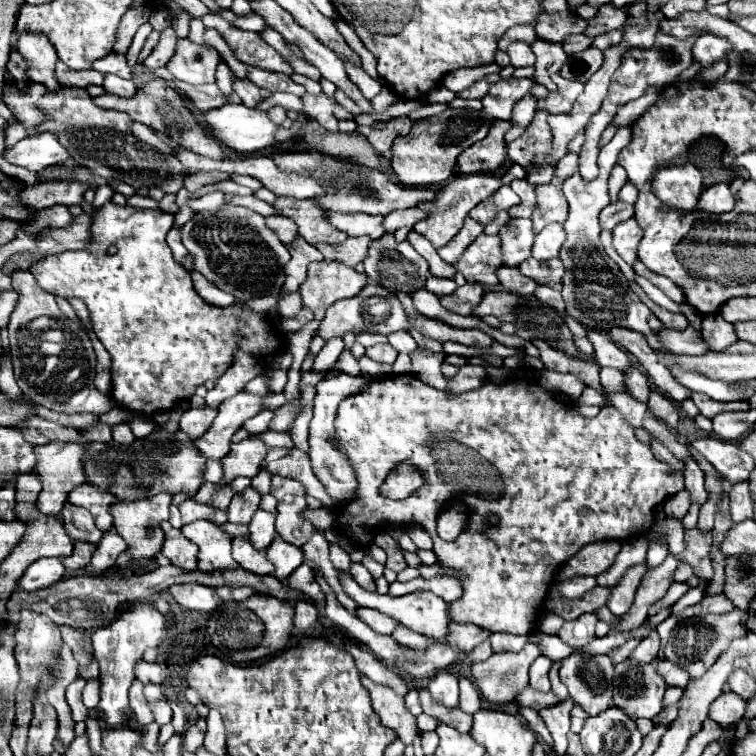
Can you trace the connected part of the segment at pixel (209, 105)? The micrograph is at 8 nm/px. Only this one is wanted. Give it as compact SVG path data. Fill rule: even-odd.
M176 82L176 90L180 94L186 94L188 98L192 98L192 104L202 112L220 108L228 102L240 102L240 96L236 92L232 92L232 96L224 96L216 84L202 84L202 88L194 88L192 84Z

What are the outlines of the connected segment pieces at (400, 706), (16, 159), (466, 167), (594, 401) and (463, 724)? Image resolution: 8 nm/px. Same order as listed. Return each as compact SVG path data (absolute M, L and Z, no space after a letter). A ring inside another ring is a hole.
M362 676L362 686L368 690L372 708L380 716L382 726L394 730L396 738L404 746L410 746L418 736L418 726L416 726L416 718L406 710L404 698L398 696L392 688L376 684L366 676Z
M36 132L16 142L10 150L6 150L4 158L10 164L22 166L32 172L40 172L42 168L50 164L66 162L70 154L66 152L66 148L58 142L58 138L52 132Z
M494 120L484 140L474 142L458 156L458 170L462 174L492 174L506 160L504 134L510 130L510 122Z
M586 386L584 392L580 394L580 398L576 400L576 406L582 406L582 404L588 404L588 406L604 406L604 396L598 390Z
M428 700L428 702L424 702L424 706L426 704L432 704L432 710L428 710L428 712L432 712L432 716L438 718L440 722L450 724L452 728L456 728L462 734L470 732L470 724L472 724L472 716L470 714L462 712L460 708L446 708L444 704L436 702L436 700Z

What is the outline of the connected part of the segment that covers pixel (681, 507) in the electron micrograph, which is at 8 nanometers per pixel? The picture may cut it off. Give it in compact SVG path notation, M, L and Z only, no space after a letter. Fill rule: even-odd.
M684 488L680 492L676 492L666 504L664 504L664 512L666 516L676 516L676 518L682 518L686 516L690 508L690 492Z

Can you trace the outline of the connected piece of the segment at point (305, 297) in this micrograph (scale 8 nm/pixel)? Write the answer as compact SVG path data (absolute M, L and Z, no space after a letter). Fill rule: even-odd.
M312 262L308 266L308 278L300 286L302 304L314 312L314 320L322 320L330 304L356 296L366 282L368 278L364 274L338 262Z

